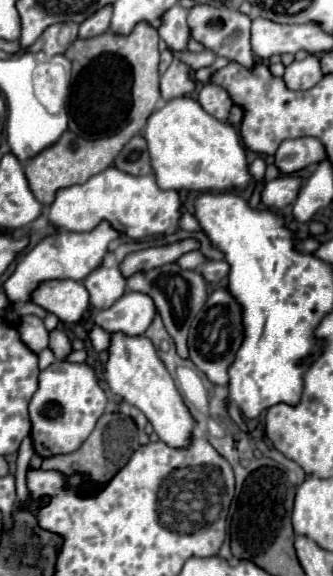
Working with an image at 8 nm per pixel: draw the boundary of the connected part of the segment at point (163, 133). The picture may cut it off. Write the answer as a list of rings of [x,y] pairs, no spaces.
[[[179,96],[155,110],[147,120],[143,138],[147,140],[153,174],[163,190],[221,192],[251,184],[245,148],[235,128],[207,114],[191,96]]]

